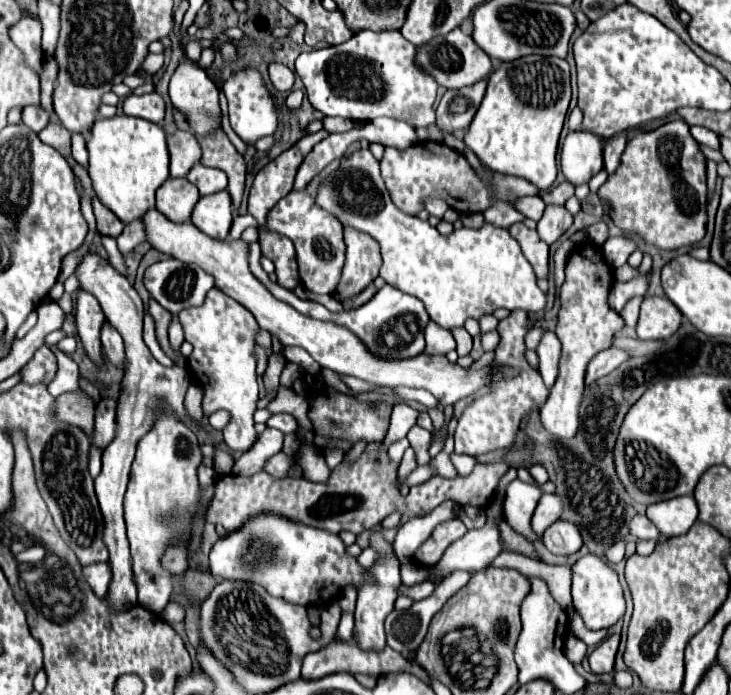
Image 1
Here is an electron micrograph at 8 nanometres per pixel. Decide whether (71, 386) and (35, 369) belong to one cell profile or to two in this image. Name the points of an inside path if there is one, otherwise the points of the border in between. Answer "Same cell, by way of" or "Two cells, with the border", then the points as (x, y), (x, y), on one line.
Two cells, with the border (46, 384), (52, 382), (52, 380), (55, 379), (55, 377), (57, 376), (56, 355), (47, 347), (47, 345)

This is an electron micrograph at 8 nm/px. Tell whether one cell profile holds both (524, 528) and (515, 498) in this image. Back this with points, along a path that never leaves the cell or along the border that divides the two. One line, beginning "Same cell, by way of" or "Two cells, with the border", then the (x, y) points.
Same cell, by way of (516, 513)

